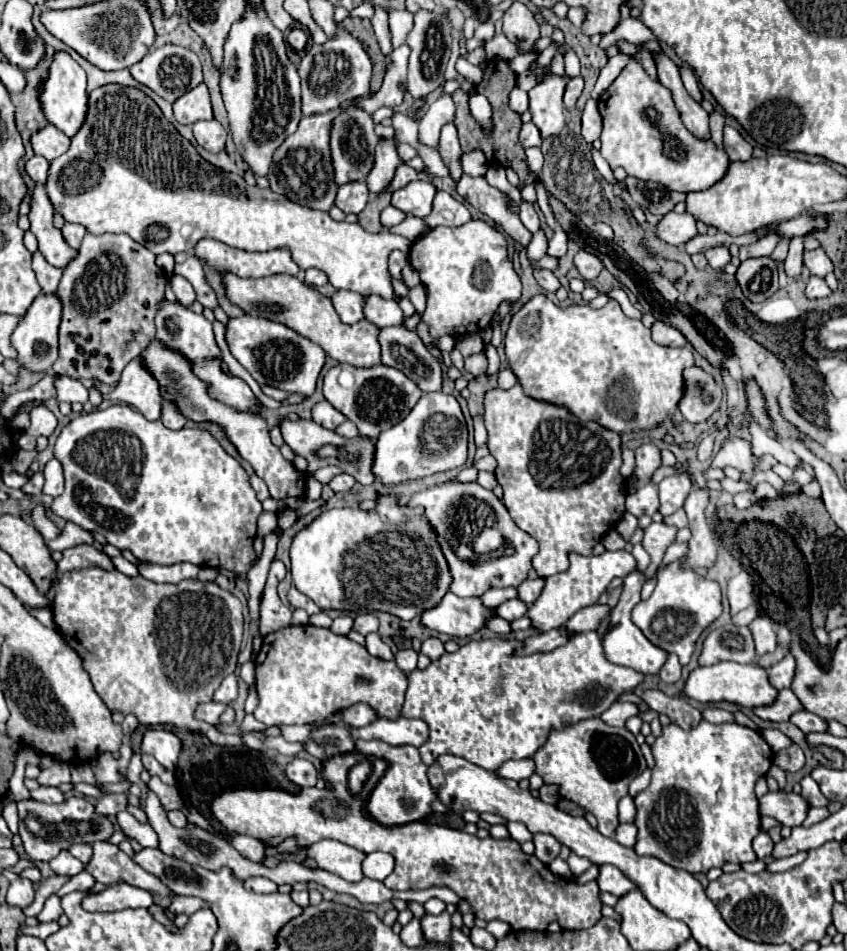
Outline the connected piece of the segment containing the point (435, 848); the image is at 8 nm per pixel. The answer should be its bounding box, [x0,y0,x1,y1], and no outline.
[211,753,601,931]

